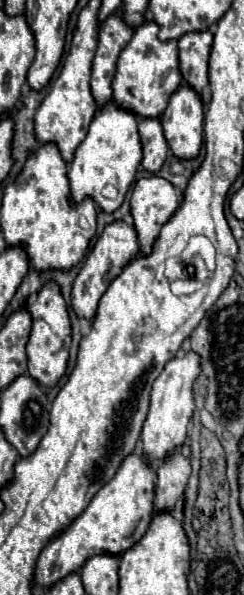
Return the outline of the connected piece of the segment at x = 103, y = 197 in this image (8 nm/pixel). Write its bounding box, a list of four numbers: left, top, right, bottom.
[67,101,141,213]

